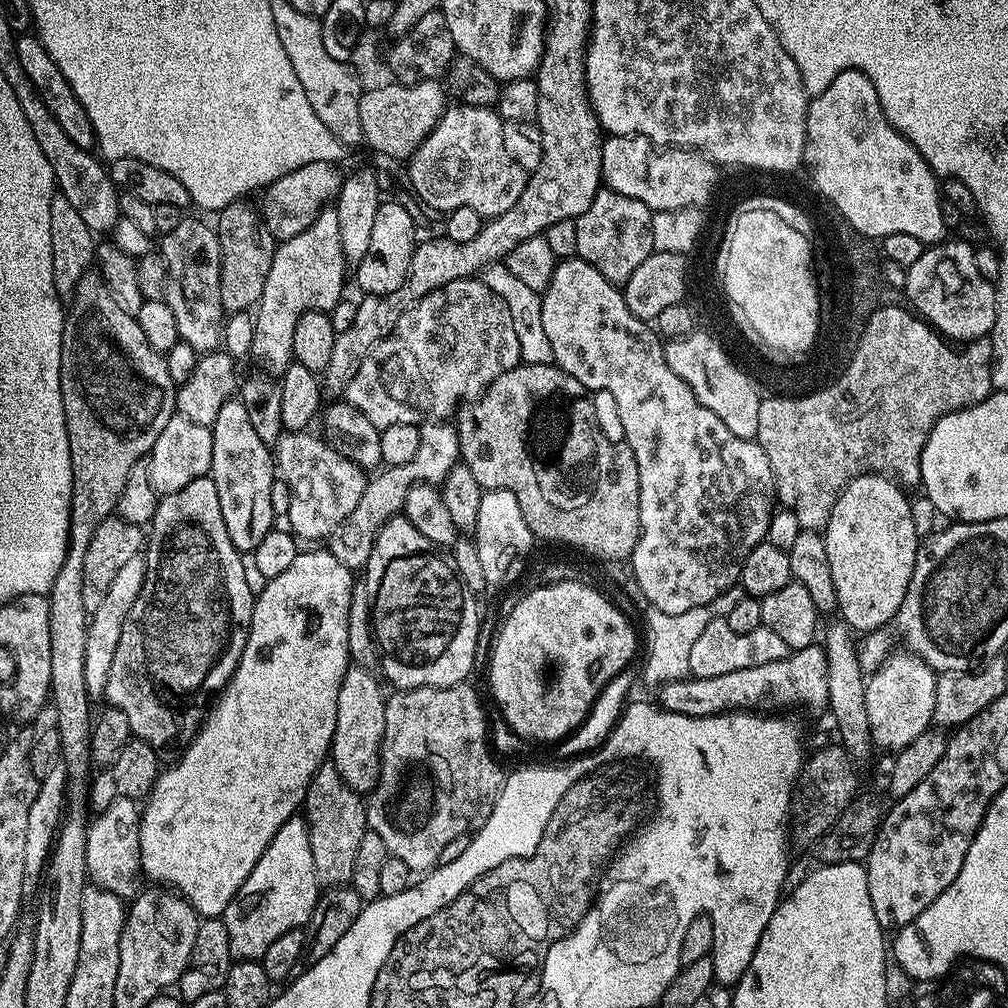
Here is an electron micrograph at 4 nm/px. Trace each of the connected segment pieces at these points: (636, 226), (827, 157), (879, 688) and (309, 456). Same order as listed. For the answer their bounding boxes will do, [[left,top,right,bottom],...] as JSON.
[[576,190,654,286],[803,68,946,246],[865,654,937,749],[274,430,366,541]]

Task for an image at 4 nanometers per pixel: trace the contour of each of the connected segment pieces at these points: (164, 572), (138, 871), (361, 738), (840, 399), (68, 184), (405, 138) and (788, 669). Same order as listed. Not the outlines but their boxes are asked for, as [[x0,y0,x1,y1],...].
[[106,475,252,750],[86,798,142,902],[330,666,386,794],[756,306,992,532],[31,115,121,234],[360,80,446,161],[659,643,828,716]]

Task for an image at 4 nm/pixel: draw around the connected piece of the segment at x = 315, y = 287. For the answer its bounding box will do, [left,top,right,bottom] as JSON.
[250,206,350,378]

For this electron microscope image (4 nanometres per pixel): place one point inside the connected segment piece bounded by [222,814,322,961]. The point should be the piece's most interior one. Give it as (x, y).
(280, 895)

